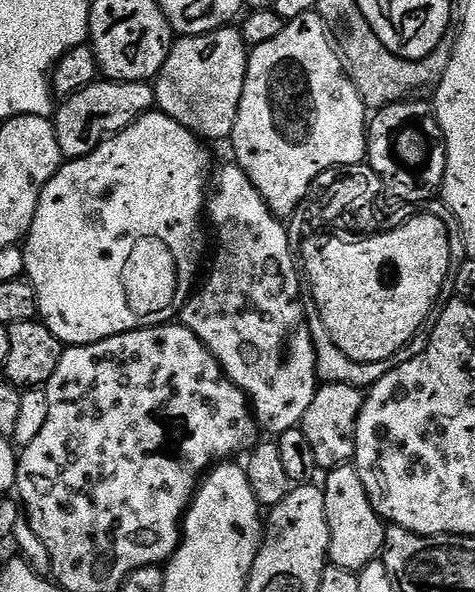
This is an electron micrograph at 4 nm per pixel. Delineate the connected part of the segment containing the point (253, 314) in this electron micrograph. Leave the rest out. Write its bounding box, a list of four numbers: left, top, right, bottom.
[179,164,319,436]

